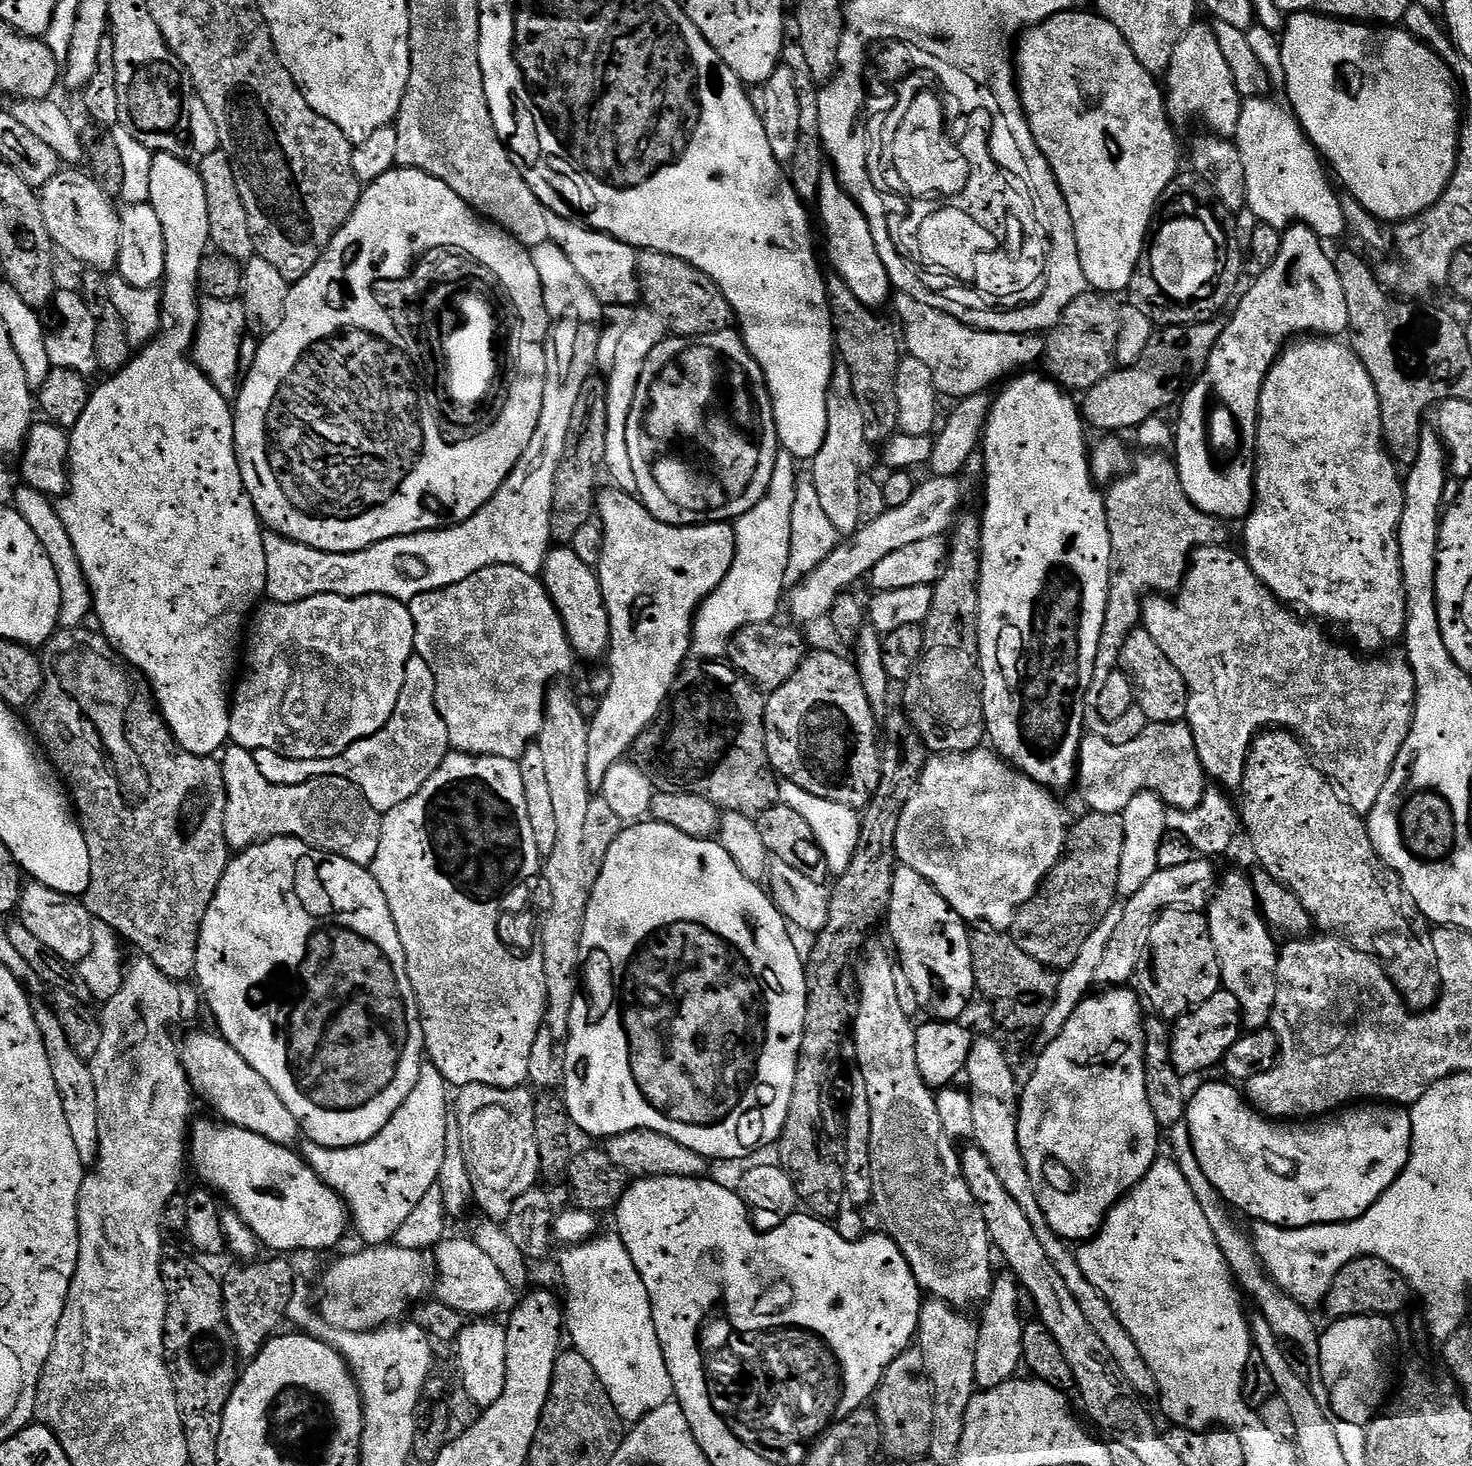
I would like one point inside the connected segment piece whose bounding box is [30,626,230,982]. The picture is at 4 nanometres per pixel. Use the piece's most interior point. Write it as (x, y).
(129, 780)

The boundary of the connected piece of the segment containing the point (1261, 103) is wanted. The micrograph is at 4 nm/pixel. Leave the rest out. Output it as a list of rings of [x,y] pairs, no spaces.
[[[1248,98],[1240,106],[1234,143],[1242,154],[1242,166],[1246,169],[1247,211],[1253,212],[1261,225],[1287,230],[1293,224],[1304,224],[1310,230],[1314,230],[1314,234],[1321,240],[1331,242],[1346,232],[1344,211],[1340,205],[1341,193],[1332,189],[1333,181],[1330,179],[1329,169],[1301,128],[1295,112],[1291,107],[1281,104],[1275,104],[1272,98]]]

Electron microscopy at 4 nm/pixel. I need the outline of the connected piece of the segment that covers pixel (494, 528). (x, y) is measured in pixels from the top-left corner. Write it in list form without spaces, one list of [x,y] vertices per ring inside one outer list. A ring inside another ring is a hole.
[[[551,242],[531,249],[534,264],[538,266],[538,274],[542,278],[544,303],[548,307],[550,321],[550,348],[554,353],[546,394],[539,406],[540,417],[534,430],[534,438],[524,451],[524,456],[514,466],[514,470],[506,478],[506,482],[465,524],[453,524],[446,528],[437,528],[434,532],[419,532],[413,536],[399,536],[393,540],[383,540],[360,552],[323,552],[314,550],[305,544],[287,540],[277,532],[265,531],[264,549],[266,550],[266,596],[269,601],[278,604],[289,604],[305,600],[318,594],[338,594],[339,596],[389,596],[395,600],[413,600],[423,592],[433,592],[446,586],[454,586],[470,574],[478,574],[478,570],[486,570],[486,566],[505,564],[518,570],[526,570],[526,574],[540,576],[544,564],[548,561],[550,545],[553,543],[550,530],[552,503],[556,489],[556,475],[564,454],[568,451],[568,441],[572,435],[572,419],[574,406],[578,406],[578,398],[582,394],[582,386],[593,376],[596,355],[600,352],[600,323],[604,320],[605,305],[592,293],[590,286],[582,282],[582,274],[574,270],[570,258],[557,244]]]

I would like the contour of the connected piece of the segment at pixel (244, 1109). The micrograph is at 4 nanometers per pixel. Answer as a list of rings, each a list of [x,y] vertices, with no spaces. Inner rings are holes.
[[[192,1032],[183,1037],[184,1069],[193,1089],[212,1103],[217,1112],[215,1115],[223,1123],[262,1134],[262,1138],[270,1138],[270,1142],[275,1144],[295,1145],[295,1140],[299,1141],[302,1133],[294,1114],[286,1110],[282,1098],[274,1094],[270,1082],[266,1082],[266,1078],[262,1078],[262,1074],[258,1074],[258,1070],[254,1070],[254,1066],[250,1066],[250,1062],[246,1062],[246,1058],[242,1058],[228,1040],[212,1032]]]

